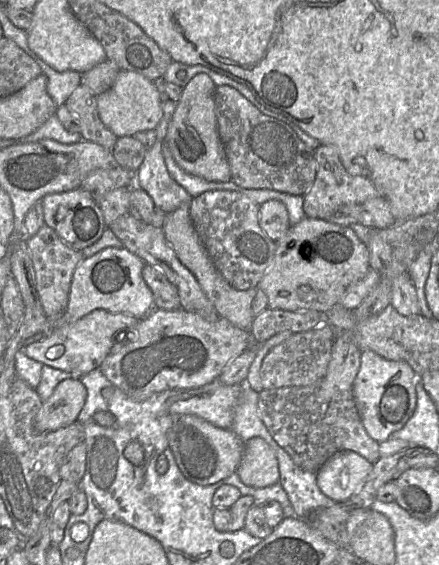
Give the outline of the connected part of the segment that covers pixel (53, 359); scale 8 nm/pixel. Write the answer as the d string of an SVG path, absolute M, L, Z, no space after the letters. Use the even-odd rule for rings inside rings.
M97 309L71 324L59 326L47 338L25 346L21 351L43 365L83 376L98 369L115 344L117 334L129 330L138 321L132 315Z

